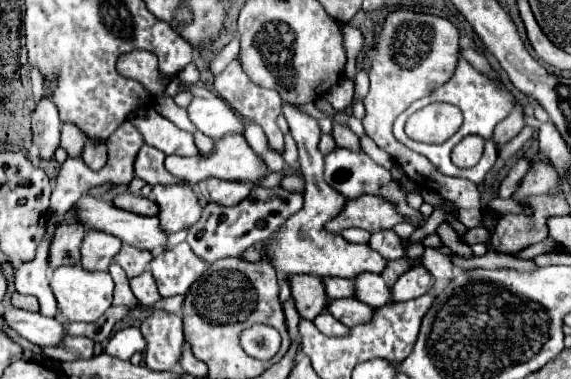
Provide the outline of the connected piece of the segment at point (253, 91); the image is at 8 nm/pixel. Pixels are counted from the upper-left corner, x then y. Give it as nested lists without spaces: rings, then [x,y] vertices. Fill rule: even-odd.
[[[237,59],[231,61],[231,65],[227,65],[227,69],[215,77],[213,87],[215,87],[215,91],[219,93],[219,97],[225,99],[225,101],[229,103],[229,107],[231,107],[235,113],[239,113],[239,115],[245,117],[245,119],[255,121],[255,123],[263,129],[263,133],[265,133],[265,137],[267,137],[267,141],[269,141],[269,149],[273,149],[273,151],[277,151],[277,153],[283,153],[283,147],[285,147],[285,143],[283,143],[283,133],[279,131],[279,127],[277,127],[277,123],[275,123],[275,119],[281,115],[281,109],[283,109],[283,101],[281,101],[281,97],[277,95],[277,91],[257,87],[257,85],[245,75],[245,71],[243,71],[243,67],[241,67],[241,63],[239,63]]]

